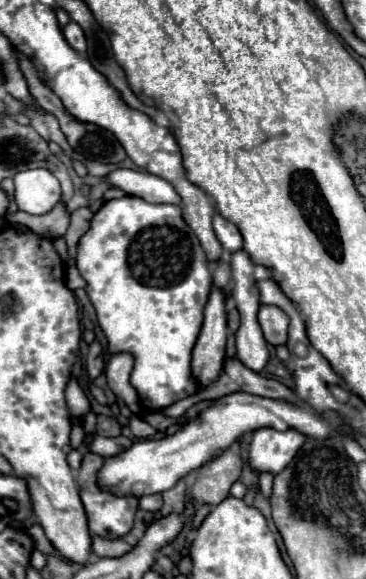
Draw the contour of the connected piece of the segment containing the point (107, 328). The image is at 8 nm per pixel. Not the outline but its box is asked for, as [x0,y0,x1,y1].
[76,195,212,411]

